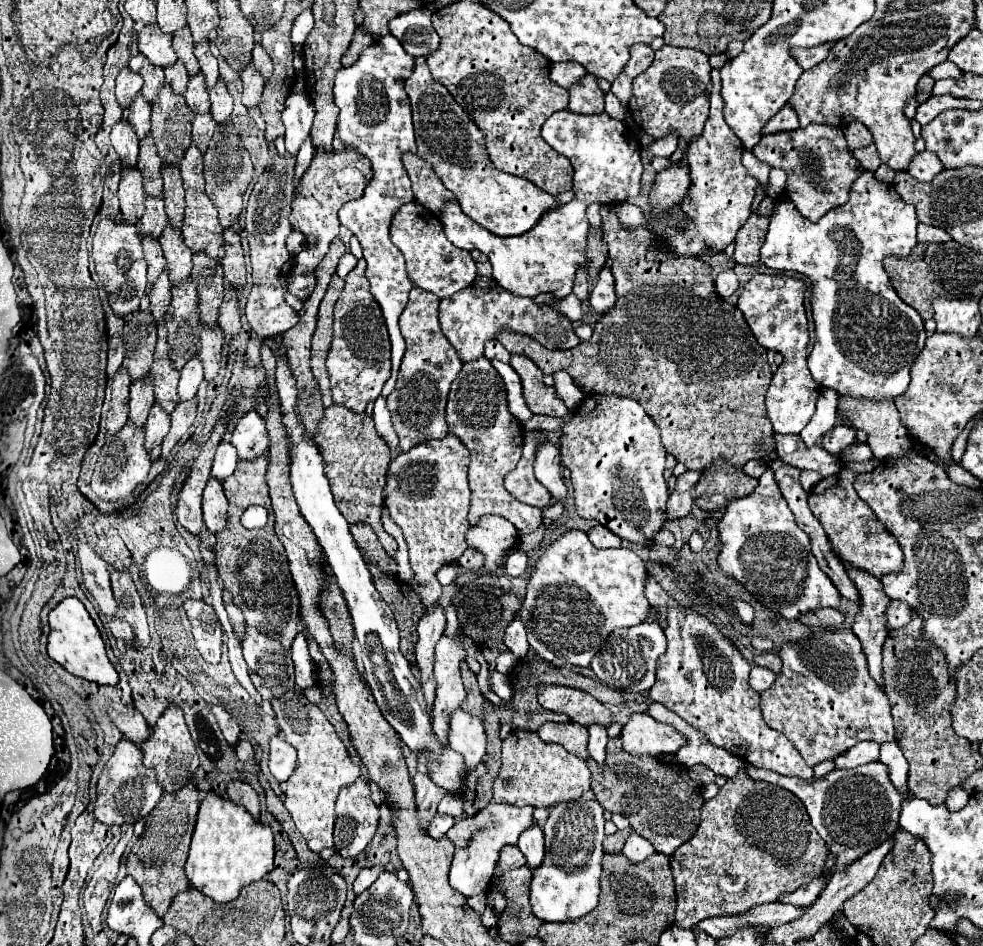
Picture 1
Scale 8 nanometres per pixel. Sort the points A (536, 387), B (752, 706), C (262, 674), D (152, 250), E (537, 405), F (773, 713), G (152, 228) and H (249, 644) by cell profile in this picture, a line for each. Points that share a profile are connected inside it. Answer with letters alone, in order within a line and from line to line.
A E
B
C H
D
F
G

